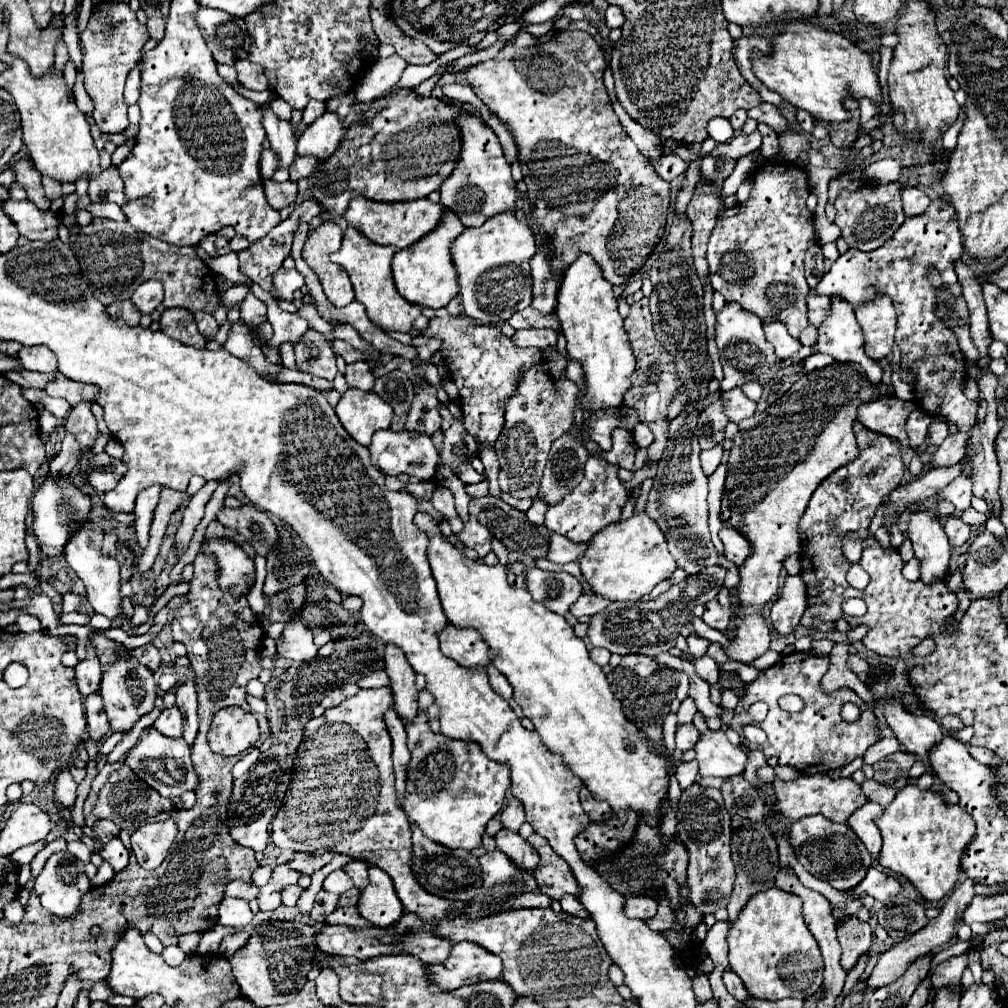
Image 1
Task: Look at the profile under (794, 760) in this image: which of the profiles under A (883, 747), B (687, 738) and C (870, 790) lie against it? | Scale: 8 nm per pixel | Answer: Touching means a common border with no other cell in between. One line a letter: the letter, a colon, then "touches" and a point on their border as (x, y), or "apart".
A: touches (870, 746)
B: apart
C: apart

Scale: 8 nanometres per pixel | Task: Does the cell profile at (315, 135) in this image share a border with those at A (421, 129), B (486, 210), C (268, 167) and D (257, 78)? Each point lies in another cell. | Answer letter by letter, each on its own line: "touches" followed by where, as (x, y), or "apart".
A: touches (333, 152)
B: apart
C: apart
D: apart

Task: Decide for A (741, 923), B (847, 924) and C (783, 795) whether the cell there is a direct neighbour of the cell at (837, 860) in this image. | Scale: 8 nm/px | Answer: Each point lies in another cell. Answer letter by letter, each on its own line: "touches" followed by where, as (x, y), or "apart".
A: apart
B: apart
C: touches (822, 816)

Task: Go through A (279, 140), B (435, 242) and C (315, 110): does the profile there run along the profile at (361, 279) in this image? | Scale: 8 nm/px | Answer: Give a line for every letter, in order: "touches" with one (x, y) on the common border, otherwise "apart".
A: apart
B: touches (396, 287)
C: apart

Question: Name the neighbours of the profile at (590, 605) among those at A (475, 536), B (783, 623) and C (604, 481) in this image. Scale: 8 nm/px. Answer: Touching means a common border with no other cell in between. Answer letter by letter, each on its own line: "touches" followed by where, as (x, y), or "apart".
A: apart
B: apart
C: apart

